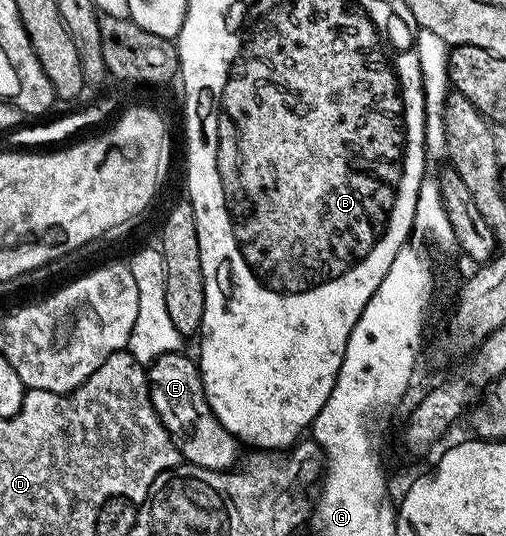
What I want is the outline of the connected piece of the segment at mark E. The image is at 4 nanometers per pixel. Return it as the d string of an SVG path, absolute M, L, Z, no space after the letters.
M184 351L163 354L148 365L149 397L184 463L224 472L236 465L239 441L215 418L205 397L198 361L185 355Z

